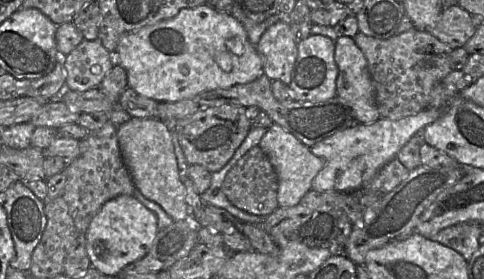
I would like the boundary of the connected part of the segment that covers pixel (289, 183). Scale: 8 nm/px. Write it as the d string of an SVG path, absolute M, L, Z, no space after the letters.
M276 123L268 128L258 146L268 156L278 176L278 207L295 206L312 189L313 179L323 168L324 161L313 155L309 147Z

